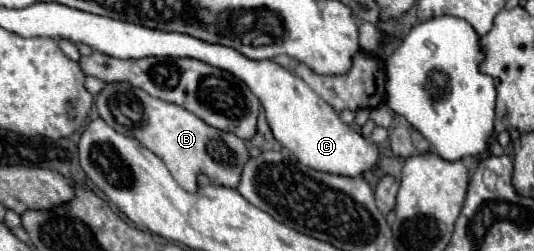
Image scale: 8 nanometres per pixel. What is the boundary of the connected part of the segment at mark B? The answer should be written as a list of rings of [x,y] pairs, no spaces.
[[[123,82],[105,84],[105,88],[95,98],[95,106],[99,116],[111,128],[115,128],[125,136],[137,138],[143,146],[147,146],[153,154],[157,154],[165,162],[175,182],[187,192],[195,192],[197,188],[195,176],[199,172],[207,174],[211,182],[219,186],[235,188],[241,170],[249,160],[245,142],[239,140],[235,134],[211,128],[195,114],[187,112],[185,108],[153,98],[141,88],[133,88],[131,84],[123,84]]]

